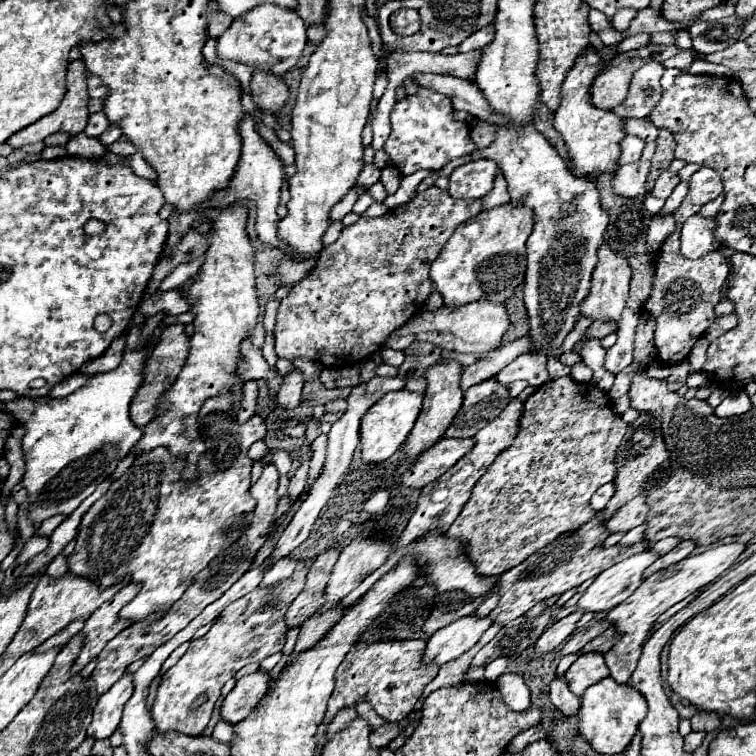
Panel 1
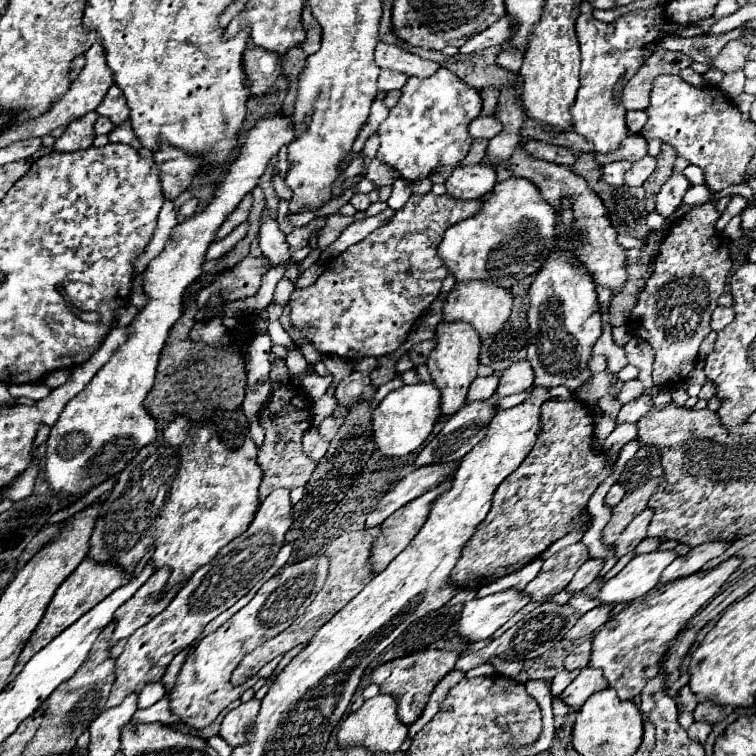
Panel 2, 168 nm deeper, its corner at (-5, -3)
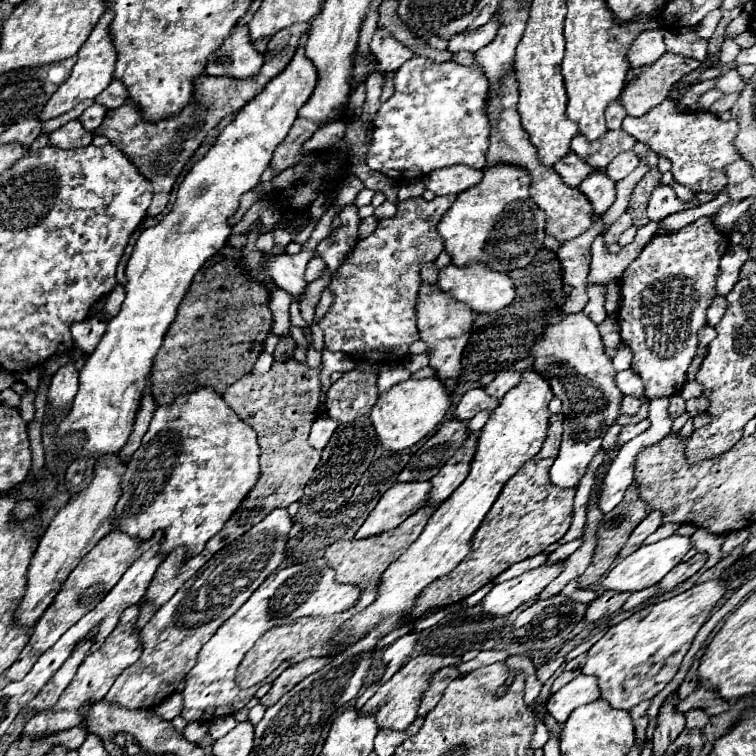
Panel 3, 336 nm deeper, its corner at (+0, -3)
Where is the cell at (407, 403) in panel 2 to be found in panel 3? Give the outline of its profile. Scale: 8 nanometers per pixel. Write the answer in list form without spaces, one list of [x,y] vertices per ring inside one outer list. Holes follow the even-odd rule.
[[[436,376],[424,378],[424,380],[410,378],[406,382],[392,386],[390,390],[378,396],[378,402],[374,404],[370,412],[370,420],[372,420],[372,426],[376,430],[380,444],[386,450],[398,452],[398,450],[414,446],[424,436],[428,436],[440,424],[448,408],[450,408],[450,392]]]

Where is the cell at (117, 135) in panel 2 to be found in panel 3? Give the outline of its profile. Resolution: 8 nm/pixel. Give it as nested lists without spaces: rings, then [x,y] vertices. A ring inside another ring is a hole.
[[[286,28],[282,32],[284,40],[278,40],[278,34],[274,34],[270,38],[268,52],[264,54],[264,66],[262,66],[260,74],[250,80],[232,80],[232,78],[216,78],[216,76],[200,78],[196,82],[194,102],[190,106],[186,106],[180,112],[180,116],[162,120],[158,124],[150,124],[140,116],[140,112],[132,100],[126,100],[120,108],[106,112],[106,118],[104,118],[102,126],[96,130],[96,134],[106,136],[128,158],[132,158],[134,164],[140,168],[140,172],[154,184],[154,200],[148,208],[148,216],[158,216],[166,208],[176,178],[180,176],[182,168],[192,158],[192,154],[200,148],[208,130],[212,130],[226,114],[236,112],[244,104],[248,104],[248,100],[252,100],[252,96],[260,94],[260,90],[264,90],[264,86],[288,66],[288,62],[292,60],[294,52],[300,44],[298,36],[300,36],[300,32],[296,32],[296,30],[290,32],[290,28]]]

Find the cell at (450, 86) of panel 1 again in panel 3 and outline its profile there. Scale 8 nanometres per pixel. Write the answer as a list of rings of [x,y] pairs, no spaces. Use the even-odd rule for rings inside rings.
[[[568,152],[566,156],[560,158],[560,162],[554,164],[556,172],[560,174],[560,178],[564,180],[564,184],[578,188],[580,182],[592,172],[592,166],[588,166],[584,160],[580,160],[574,152]]]

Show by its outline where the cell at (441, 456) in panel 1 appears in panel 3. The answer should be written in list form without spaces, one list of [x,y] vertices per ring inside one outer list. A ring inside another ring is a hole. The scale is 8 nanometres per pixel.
[[[398,482],[388,488],[378,500],[376,508],[364,520],[354,538],[368,538],[384,530],[400,526],[410,514],[414,514],[424,502],[432,488],[430,482]]]

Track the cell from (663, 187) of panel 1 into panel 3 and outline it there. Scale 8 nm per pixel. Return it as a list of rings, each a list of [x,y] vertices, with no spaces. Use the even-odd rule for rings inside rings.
[[[660,184],[660,186],[654,188],[654,192],[650,196],[650,202],[648,202],[648,218],[660,222],[662,218],[666,218],[666,216],[670,216],[674,212],[688,210],[688,208],[694,208],[698,204],[700,204],[698,200],[692,200],[692,202],[686,202],[686,204],[680,202],[672,186]]]

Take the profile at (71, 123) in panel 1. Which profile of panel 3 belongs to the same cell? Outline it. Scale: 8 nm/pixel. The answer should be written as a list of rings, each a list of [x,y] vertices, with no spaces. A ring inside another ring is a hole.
[[[106,12],[98,20],[98,24],[94,26],[86,44],[82,44],[82,48],[78,50],[78,62],[76,62],[70,78],[58,88],[56,94],[52,94],[52,100],[48,100],[48,104],[42,108],[40,122],[46,122],[46,120],[56,118],[60,114],[66,114],[68,110],[72,110],[80,102],[96,98],[112,82],[112,66],[116,62],[116,50],[112,50],[112,40],[110,40],[110,34],[108,34],[110,20],[112,20],[112,12]]]

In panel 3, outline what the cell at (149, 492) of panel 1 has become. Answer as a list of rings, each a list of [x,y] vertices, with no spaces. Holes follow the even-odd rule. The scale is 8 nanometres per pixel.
[[[200,388],[176,398],[170,406],[158,406],[140,448],[126,464],[122,496],[114,508],[112,528],[122,530],[128,536],[136,536],[138,540],[150,540],[158,528],[164,528],[162,556],[168,556],[178,546],[186,548],[186,558],[200,554],[206,542],[224,528],[232,518],[232,512],[242,504],[244,496],[256,486],[256,480],[260,478],[258,454],[260,448],[256,432],[228,408],[214,388]],[[172,410],[178,412],[178,416],[170,416]]]

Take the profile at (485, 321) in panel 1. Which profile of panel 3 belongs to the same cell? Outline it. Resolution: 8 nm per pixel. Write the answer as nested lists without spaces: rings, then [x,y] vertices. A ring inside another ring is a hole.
[[[476,262],[476,264],[470,264],[468,268],[456,268],[454,264],[446,266],[442,272],[440,272],[440,278],[438,278],[438,286],[442,288],[442,292],[450,294],[454,300],[462,302],[462,304],[468,304],[468,308],[472,308],[476,314],[492,314],[492,312],[500,312],[502,308],[506,308],[516,292],[514,292],[514,284],[512,280],[508,278],[508,274],[498,274],[498,272],[492,272],[488,266]]]

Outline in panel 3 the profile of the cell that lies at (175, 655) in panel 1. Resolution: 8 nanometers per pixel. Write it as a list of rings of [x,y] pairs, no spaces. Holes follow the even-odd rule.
[[[188,722],[186,728],[182,730],[182,736],[192,744],[198,744],[204,736],[208,736],[208,728],[210,728],[208,722]]]

